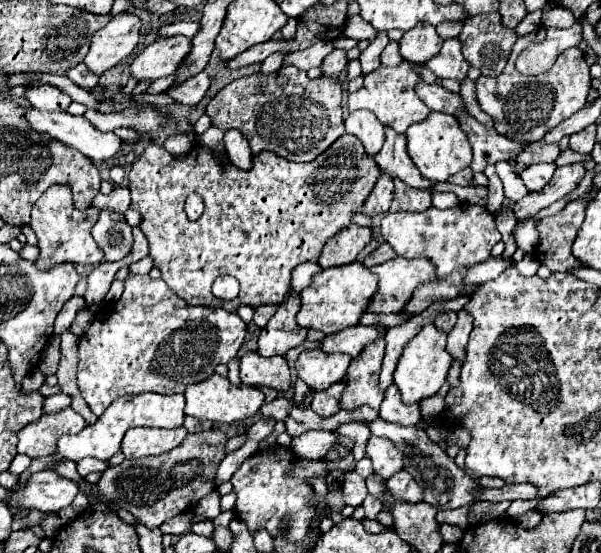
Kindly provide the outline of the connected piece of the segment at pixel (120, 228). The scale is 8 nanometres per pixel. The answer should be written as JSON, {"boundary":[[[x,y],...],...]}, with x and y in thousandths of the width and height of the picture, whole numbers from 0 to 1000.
{"boundary":[[[170,378],[153,410],[153,429],[170,447],[176,472],[200,472],[220,450],[220,410],[210,403],[206,385]]]}

